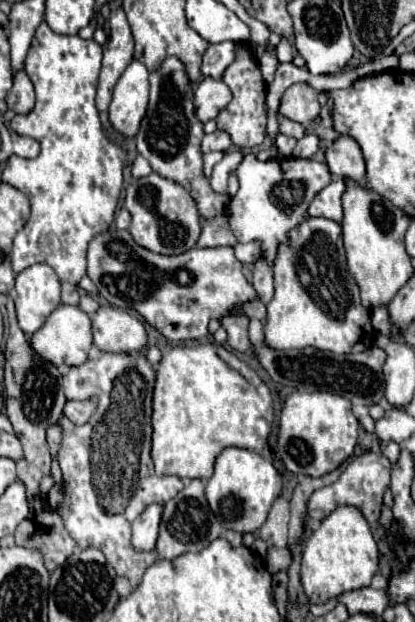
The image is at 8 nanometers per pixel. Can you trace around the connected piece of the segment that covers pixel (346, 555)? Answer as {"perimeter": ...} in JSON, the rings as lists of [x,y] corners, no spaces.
{"perimeter":[[[341,505],[327,515],[319,529],[315,529],[303,543],[301,561],[301,583],[311,603],[325,603],[345,591],[361,589],[371,583],[371,577],[379,569],[379,551],[371,535],[367,519],[357,507]]]}

